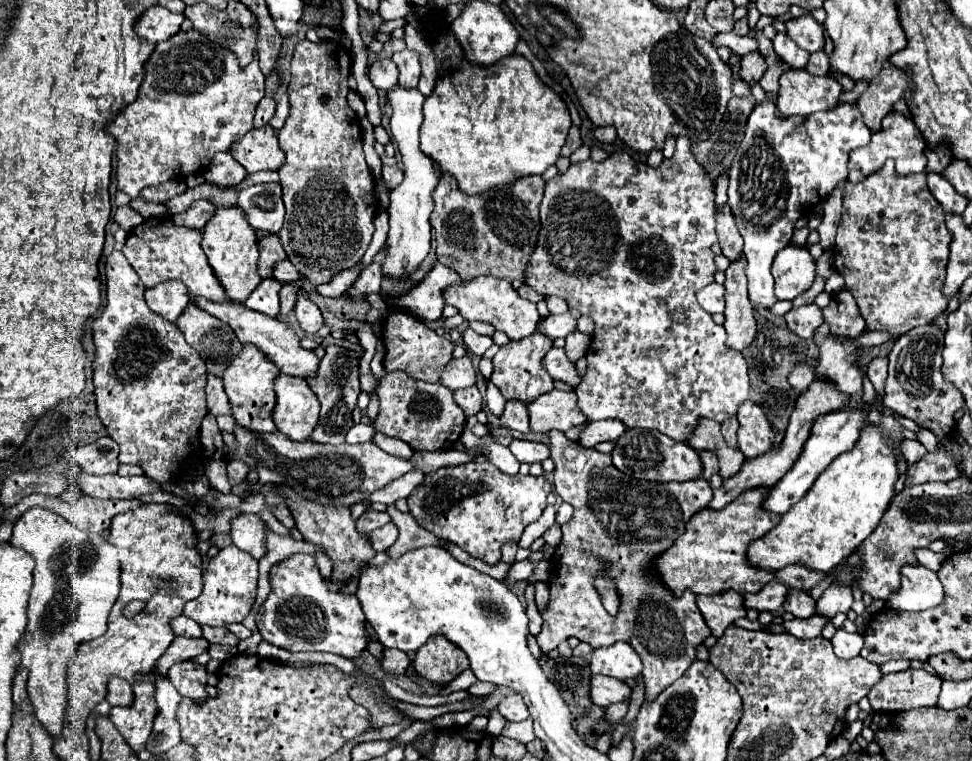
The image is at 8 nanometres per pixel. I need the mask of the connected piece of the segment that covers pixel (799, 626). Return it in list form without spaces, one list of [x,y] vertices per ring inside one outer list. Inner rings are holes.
[[[810,616],[810,618],[806,618],[806,620],[794,618],[794,620],[790,620],[790,622],[784,622],[782,626],[784,626],[784,630],[786,630],[788,634],[806,640],[806,638],[816,638],[816,636],[820,636],[820,632],[822,632],[822,628],[824,628],[826,622],[828,622],[826,618]]]

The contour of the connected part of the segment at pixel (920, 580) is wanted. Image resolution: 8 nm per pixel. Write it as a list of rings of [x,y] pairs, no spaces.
[[[904,566],[902,586],[888,606],[894,610],[928,610],[944,600],[944,588],[938,576],[924,566]]]

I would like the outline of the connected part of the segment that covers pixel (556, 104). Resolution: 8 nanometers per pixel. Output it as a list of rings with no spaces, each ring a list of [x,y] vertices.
[[[508,56],[492,66],[470,64],[466,58],[452,74],[440,74],[434,92],[424,102],[424,122],[420,128],[420,148],[434,158],[442,172],[452,174],[460,190],[466,194],[480,194],[492,186],[514,182],[522,176],[542,174],[560,156],[570,128],[570,112],[564,100],[546,86],[524,56]]]

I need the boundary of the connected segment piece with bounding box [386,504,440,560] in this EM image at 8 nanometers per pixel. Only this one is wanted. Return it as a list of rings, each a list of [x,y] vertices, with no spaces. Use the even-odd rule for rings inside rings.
[[[388,504],[388,510],[386,510],[392,518],[392,522],[402,528],[402,534],[398,536],[396,544],[392,544],[388,550],[386,550],[386,556],[390,560],[394,558],[400,558],[404,556],[406,552],[414,550],[414,548],[420,548],[420,546],[434,546],[438,544],[440,538],[436,538],[434,534],[428,534],[428,530],[424,530],[422,526],[416,524],[416,520],[412,518],[412,514],[404,514],[396,508],[396,504]]]

